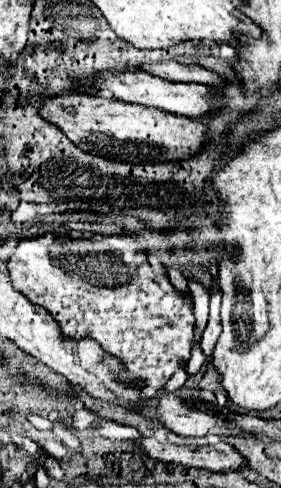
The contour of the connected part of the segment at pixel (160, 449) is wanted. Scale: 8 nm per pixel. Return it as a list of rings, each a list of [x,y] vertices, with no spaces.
[[[140,438],[144,452],[160,462],[174,462],[174,464],[186,464],[186,466],[194,466],[194,468],[204,468],[210,472],[240,472],[248,466],[244,466],[244,458],[240,458],[240,454],[236,454],[236,450],[232,450],[232,444],[218,440],[214,444],[208,446],[176,446],[170,442],[158,442],[156,438]]]

